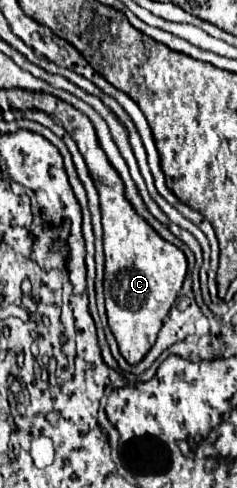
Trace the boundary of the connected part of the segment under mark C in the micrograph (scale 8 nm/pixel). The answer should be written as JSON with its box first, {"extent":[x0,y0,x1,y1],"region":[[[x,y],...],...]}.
{"extent":[32,93,186,365],"region":[[[32,93],[32,109],[54,115],[62,127],[76,141],[90,177],[100,195],[102,225],[104,225],[104,255],[106,255],[106,277],[104,277],[104,297],[108,325],[118,341],[122,357],[136,365],[144,359],[150,347],[156,341],[156,335],[162,327],[164,317],[168,315],[186,275],[186,257],[184,253],[162,239],[146,219],[140,219],[124,195],[124,181],[116,169],[108,163],[106,153],[98,145],[98,137],[90,119],[76,107],[64,103],[62,99],[48,93]]]}

